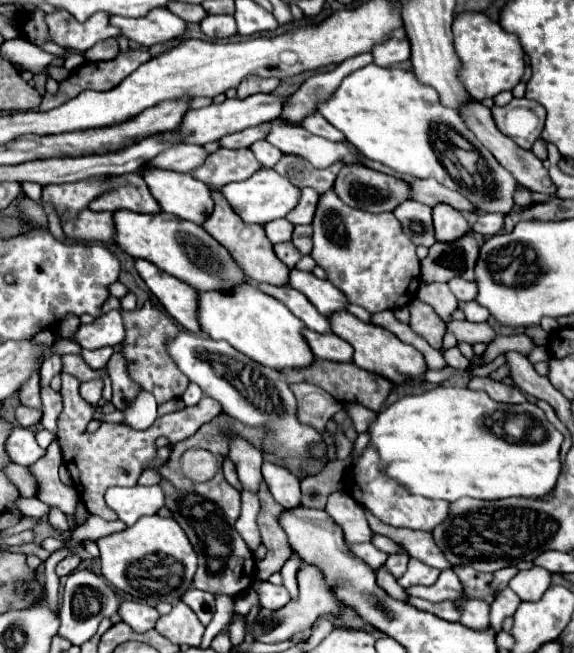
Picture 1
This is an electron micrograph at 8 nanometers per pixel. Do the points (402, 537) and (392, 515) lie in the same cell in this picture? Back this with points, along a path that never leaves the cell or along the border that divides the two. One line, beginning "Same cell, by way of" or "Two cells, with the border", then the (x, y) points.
Two cells, with the border (366, 513), (372, 514), (377, 520), (395, 528), (431, 532)

